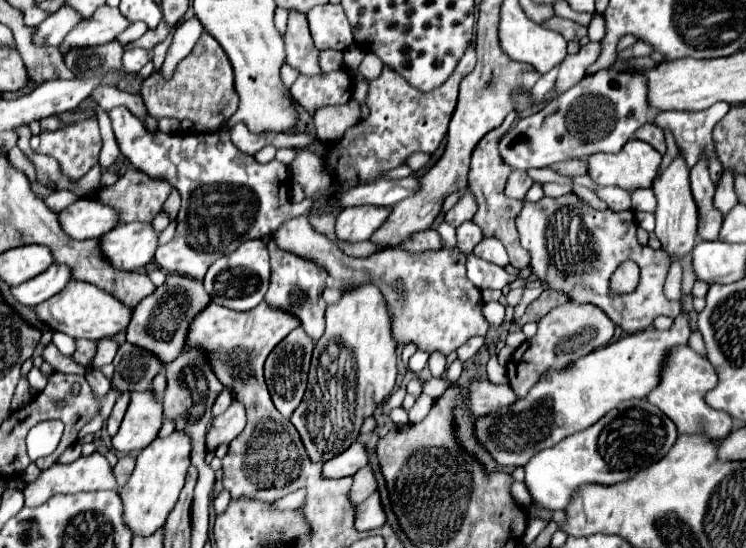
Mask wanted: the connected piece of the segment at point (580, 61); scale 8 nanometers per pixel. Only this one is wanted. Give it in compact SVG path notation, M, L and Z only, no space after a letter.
M588 42L576 54L568 54L568 58L562 62L558 72L558 80L556 80L558 94L566 92L566 88L576 84L584 76L586 68L598 58L598 54L600 54L600 42Z

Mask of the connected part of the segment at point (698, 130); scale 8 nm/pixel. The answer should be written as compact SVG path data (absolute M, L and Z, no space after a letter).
M718 102L702 112L658 112L652 124L674 134L678 150L688 168L698 162L698 154L702 154L702 146L706 144L706 150L710 150L710 176L714 182L718 182L722 174L722 164L716 160L714 154L712 128L724 118L728 108L730 106L726 102Z

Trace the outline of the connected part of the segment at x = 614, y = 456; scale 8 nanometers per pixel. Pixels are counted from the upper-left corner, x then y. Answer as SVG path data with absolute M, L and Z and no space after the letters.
M646 398L644 400L626 400L618 408L610 410L610 414L600 418L594 426L582 430L582 434L572 434L570 438L564 438L562 442L558 442L558 446L552 446L550 450L542 450L534 458L530 458L530 462L524 466L526 486L532 494L534 504L540 504L546 510L566 510L580 486L584 486L584 484L610 486L610 484L626 482L638 470L648 468L654 462L658 462L660 458L664 458L664 454L668 454L668 450L672 448L676 438L678 438L678 430L674 426L674 422L670 422L670 418L666 418Z

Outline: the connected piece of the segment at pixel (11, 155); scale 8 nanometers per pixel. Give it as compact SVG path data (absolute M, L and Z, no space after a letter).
M12 148L12 150L8 152L8 162L10 162L14 168L22 170L22 172L30 178L30 182L34 182L34 166L30 166L30 162L26 162L26 158L22 158L22 152L20 152L18 148Z

